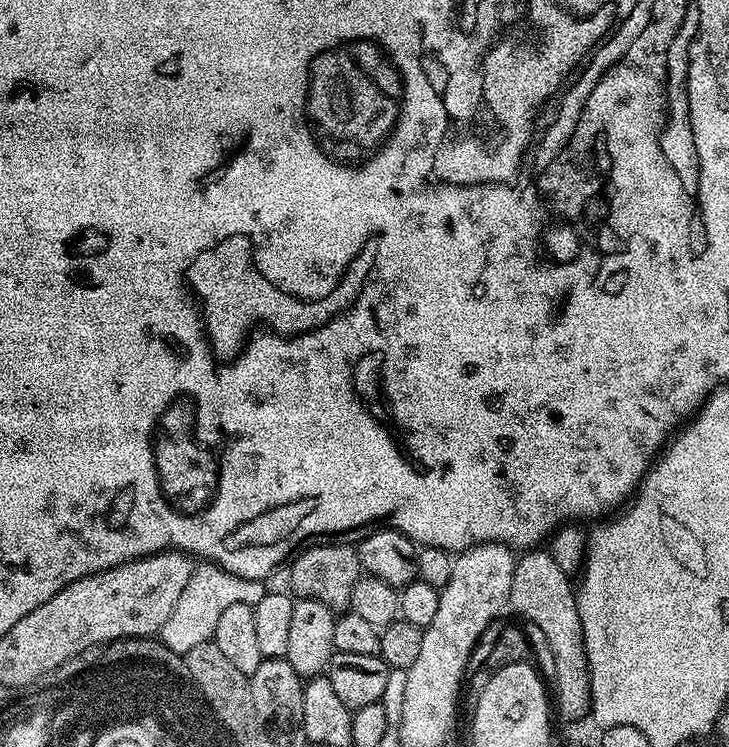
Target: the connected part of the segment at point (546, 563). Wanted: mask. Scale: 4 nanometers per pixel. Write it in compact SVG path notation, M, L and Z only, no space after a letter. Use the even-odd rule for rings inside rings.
M546 550L525 551L514 566L508 604L521 616L519 619L524 633L528 635L528 646L534 657L535 667L545 685L553 697L560 692L554 698L555 711L557 708L564 720L578 722L579 714L589 713L592 707L591 684L586 646L582 638L582 622L578 622L574 584L568 580L571 580L569 573L564 572L562 566L558 566L558 562L554 562L554 558Z

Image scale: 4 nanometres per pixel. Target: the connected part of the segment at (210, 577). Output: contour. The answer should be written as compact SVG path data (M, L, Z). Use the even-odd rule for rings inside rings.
M197 563L190 574L190 582L186 582L186 590L182 590L178 598L178 606L174 606L170 618L166 618L166 626L160 628L158 640L169 650L181 654L194 650L194 646L202 646L212 640L214 629L218 627L218 617L229 606L254 605L264 597L265 591L261 581L232 576L219 564Z

